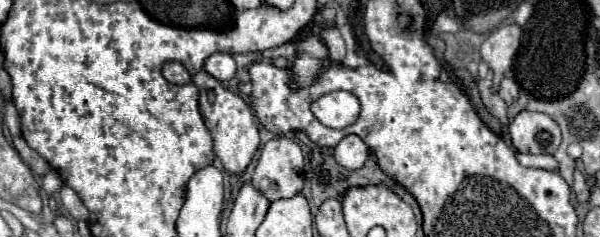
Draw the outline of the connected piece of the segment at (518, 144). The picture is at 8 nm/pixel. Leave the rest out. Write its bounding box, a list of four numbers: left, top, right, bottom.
[509,111,561,155]

